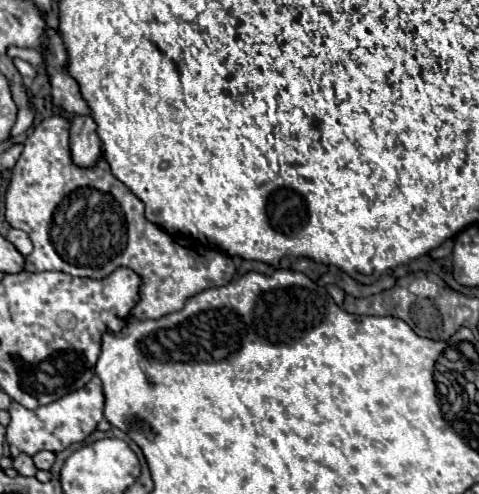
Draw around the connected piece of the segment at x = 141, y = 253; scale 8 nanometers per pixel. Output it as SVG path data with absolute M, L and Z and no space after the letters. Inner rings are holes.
M62 115L44 119L28 135L6 191L6 221L16 229L26 231L34 243L34 251L26 257L26 271L62 271L90 279L104 279L118 267L128 267L138 273L142 281L138 289L140 299L130 313L140 321L160 319L168 313L180 311L188 297L216 285L226 285L236 273L232 257L220 249L202 245L194 239L170 235L150 223L144 217L142 201L112 175L104 153L98 157L94 167L74 165L70 153L70 121Z

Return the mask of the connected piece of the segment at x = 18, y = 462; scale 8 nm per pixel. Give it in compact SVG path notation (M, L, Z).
M20 453L16 459L14 459L14 469L20 473L20 475L26 475L26 477L30 477L30 475L36 475L36 465L34 465L34 461L32 461L32 457L30 455L26 455L26 453Z

